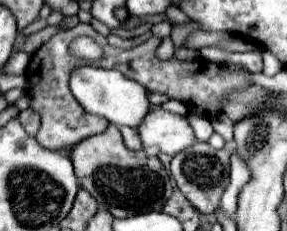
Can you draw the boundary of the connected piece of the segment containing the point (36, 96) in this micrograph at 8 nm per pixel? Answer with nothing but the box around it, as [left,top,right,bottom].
[25,23,109,151]

